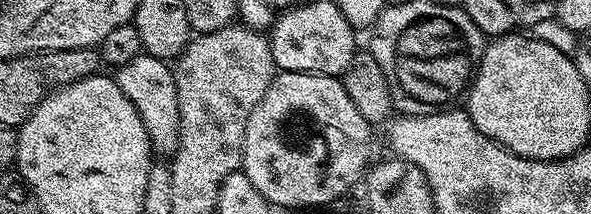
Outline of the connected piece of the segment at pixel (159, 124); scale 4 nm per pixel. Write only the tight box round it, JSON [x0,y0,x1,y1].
[115,52,179,156]

